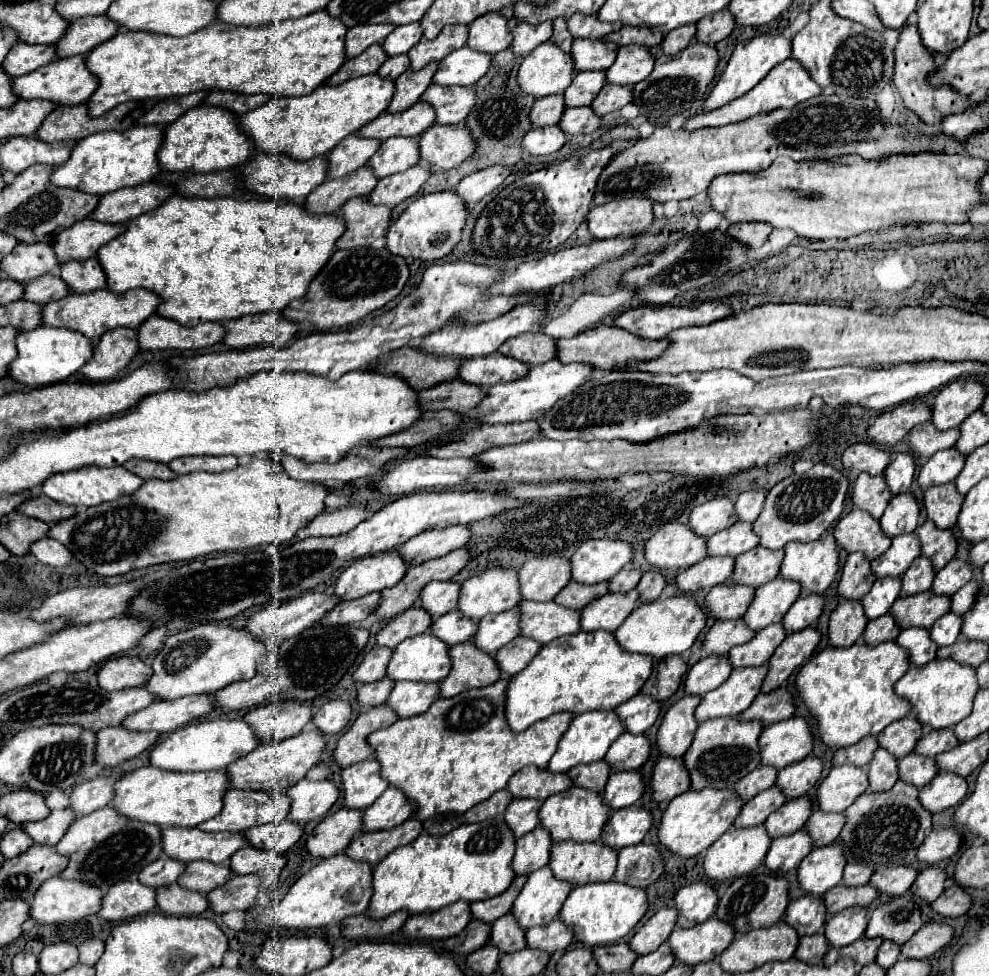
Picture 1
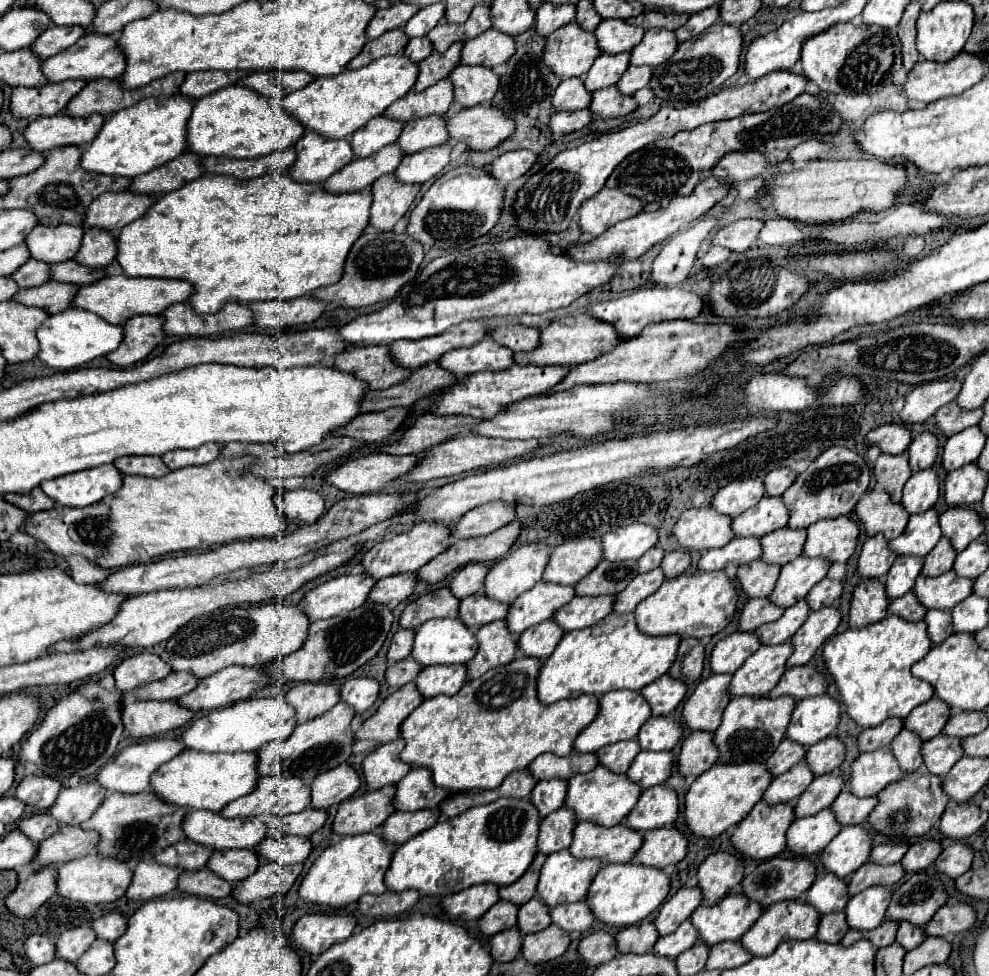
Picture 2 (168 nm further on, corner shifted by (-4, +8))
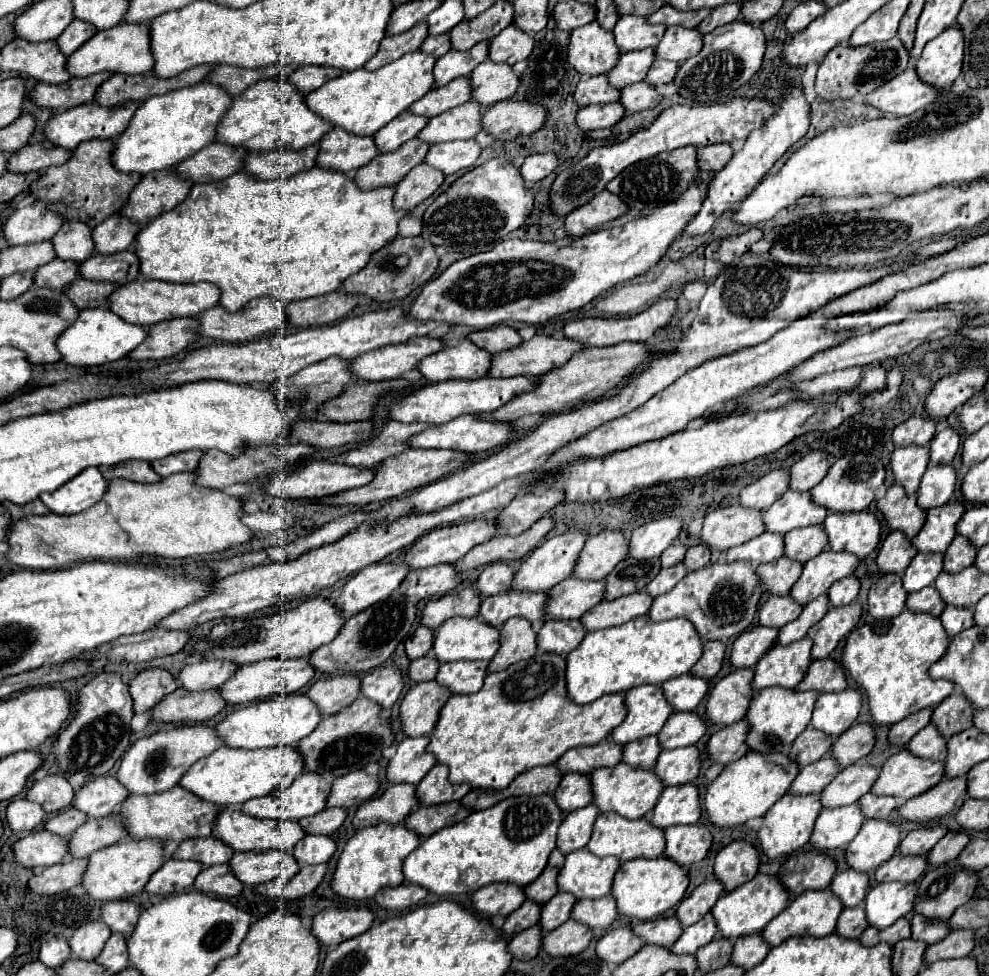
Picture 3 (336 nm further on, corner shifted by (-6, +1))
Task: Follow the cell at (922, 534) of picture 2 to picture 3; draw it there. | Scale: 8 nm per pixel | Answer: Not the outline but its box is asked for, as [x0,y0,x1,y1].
[911,502,965,552]

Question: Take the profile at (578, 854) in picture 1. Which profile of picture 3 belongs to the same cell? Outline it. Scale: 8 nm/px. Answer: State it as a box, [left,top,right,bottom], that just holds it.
[587,814,665,862]

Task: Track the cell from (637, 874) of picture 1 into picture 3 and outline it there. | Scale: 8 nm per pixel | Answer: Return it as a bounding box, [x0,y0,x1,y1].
[665,826,711,866]

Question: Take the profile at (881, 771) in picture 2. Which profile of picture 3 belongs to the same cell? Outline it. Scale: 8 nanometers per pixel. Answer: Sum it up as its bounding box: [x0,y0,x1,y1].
[871,750,943,802]

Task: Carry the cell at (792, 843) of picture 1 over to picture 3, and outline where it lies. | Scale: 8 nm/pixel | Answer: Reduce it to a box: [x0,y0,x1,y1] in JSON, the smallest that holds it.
[809,804,865,852]

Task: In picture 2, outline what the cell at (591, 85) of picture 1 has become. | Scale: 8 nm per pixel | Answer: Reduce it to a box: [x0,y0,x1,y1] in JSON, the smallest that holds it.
[585,53,629,91]

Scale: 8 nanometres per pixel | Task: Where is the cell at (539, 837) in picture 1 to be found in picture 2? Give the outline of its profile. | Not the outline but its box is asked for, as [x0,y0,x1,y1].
[539,807,577,855]

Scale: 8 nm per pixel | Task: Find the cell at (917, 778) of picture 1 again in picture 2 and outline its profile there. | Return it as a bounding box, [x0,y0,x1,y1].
[923,735,965,775]

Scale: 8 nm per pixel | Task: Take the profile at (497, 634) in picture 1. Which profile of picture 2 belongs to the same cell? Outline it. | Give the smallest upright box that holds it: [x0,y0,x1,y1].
[507,581,575,635]

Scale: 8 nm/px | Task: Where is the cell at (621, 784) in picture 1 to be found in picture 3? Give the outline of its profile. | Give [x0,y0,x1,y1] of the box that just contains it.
[653,746,701,786]

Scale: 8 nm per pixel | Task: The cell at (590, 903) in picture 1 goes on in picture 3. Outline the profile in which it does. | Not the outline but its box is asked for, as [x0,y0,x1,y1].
[611,856,689,920]

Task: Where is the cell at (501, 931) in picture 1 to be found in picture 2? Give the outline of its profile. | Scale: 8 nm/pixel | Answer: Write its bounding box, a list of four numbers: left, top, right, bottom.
[517,897,551,935]

